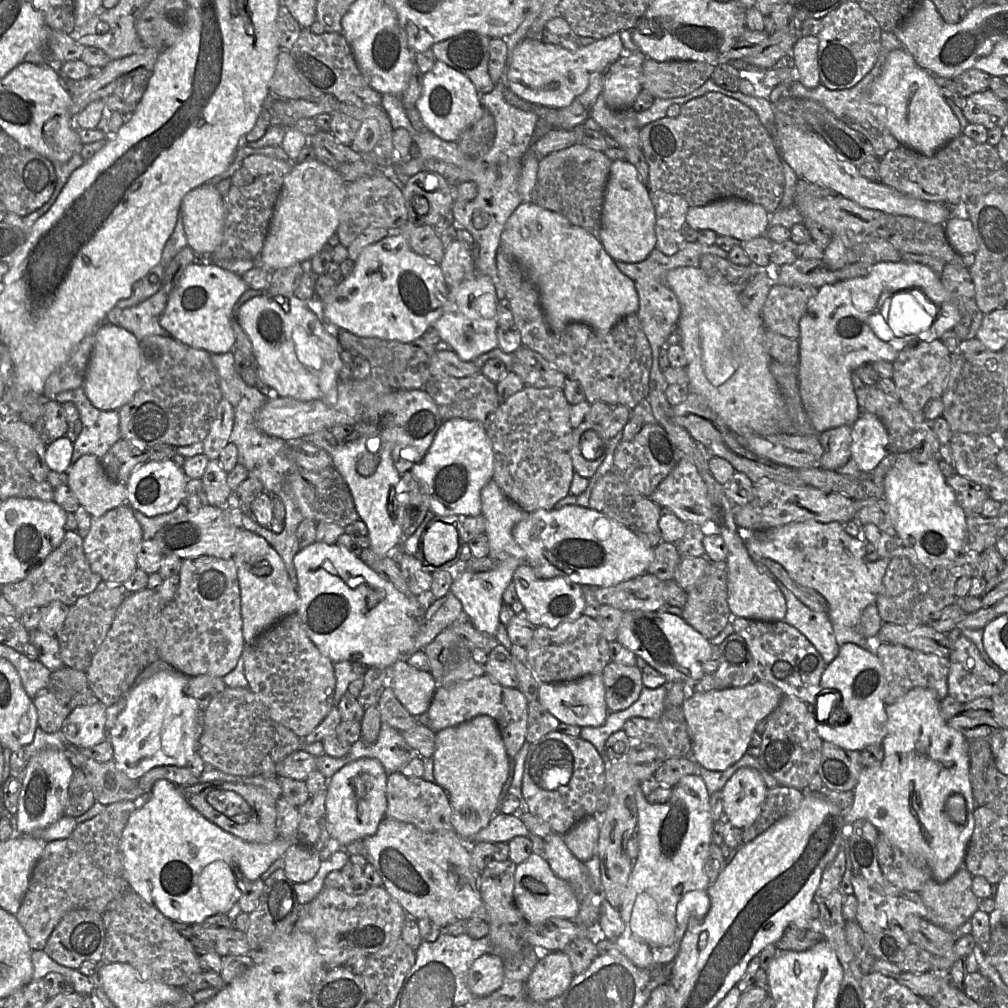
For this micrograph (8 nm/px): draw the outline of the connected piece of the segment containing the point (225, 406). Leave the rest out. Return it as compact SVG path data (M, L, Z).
M221 399L210 430L203 440L203 454L209 460L218 459L222 449L229 443L234 423L234 410L229 400Z

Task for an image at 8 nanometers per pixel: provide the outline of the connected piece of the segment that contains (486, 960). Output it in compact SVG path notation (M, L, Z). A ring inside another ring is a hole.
M494 953L476 959L468 973L468 988L477 997L486 997L500 988L505 971L504 960Z

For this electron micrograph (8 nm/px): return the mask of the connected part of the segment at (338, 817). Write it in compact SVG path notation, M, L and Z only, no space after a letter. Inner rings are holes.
M360 758L344 765L327 783L326 828L339 848L374 835L387 810L387 779L382 764L375 758Z

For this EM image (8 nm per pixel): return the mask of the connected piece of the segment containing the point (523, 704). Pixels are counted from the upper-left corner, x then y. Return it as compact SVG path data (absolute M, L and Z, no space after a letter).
M485 673L469 680L438 685L427 711L426 724L438 733L477 716L490 716L497 723L507 755L513 759L526 742L527 704L528 701L518 688L502 686Z

